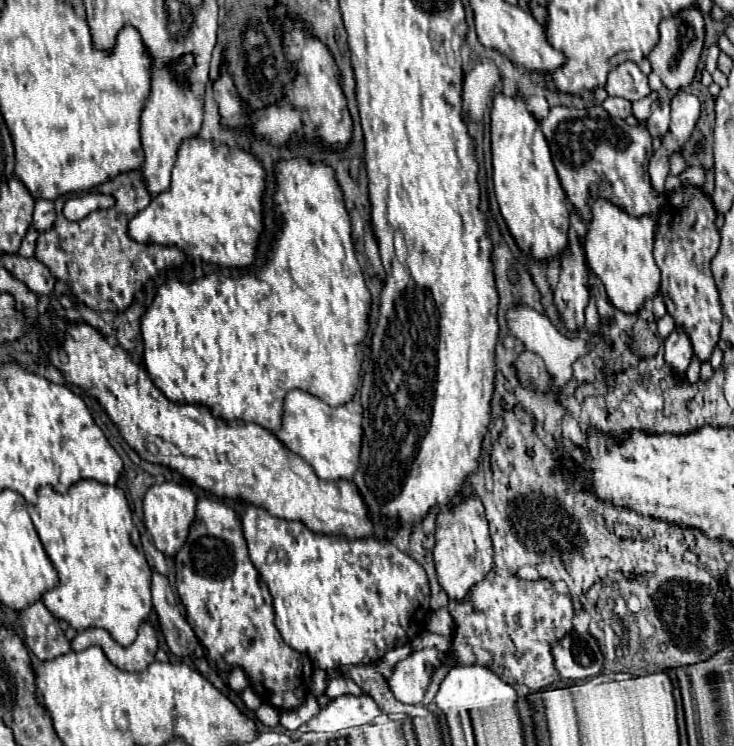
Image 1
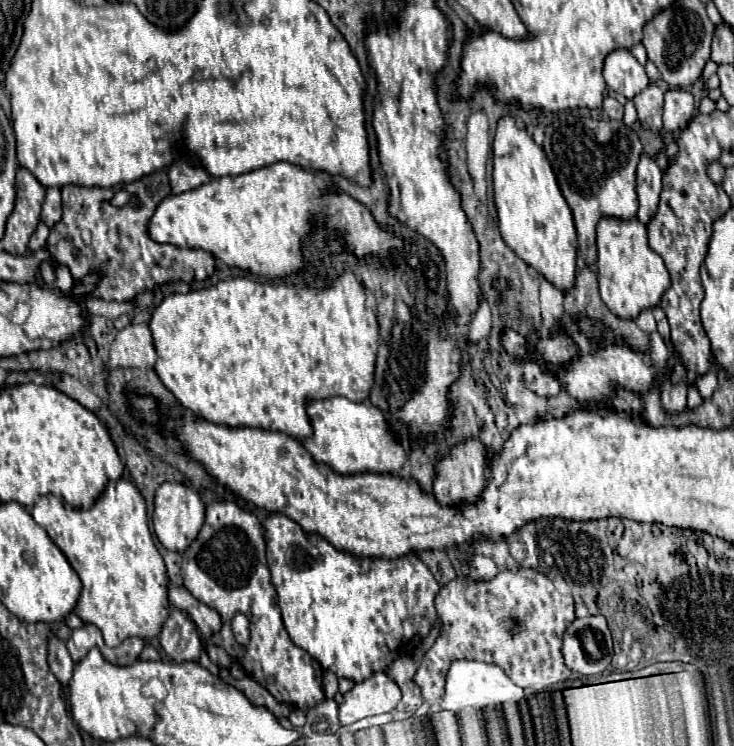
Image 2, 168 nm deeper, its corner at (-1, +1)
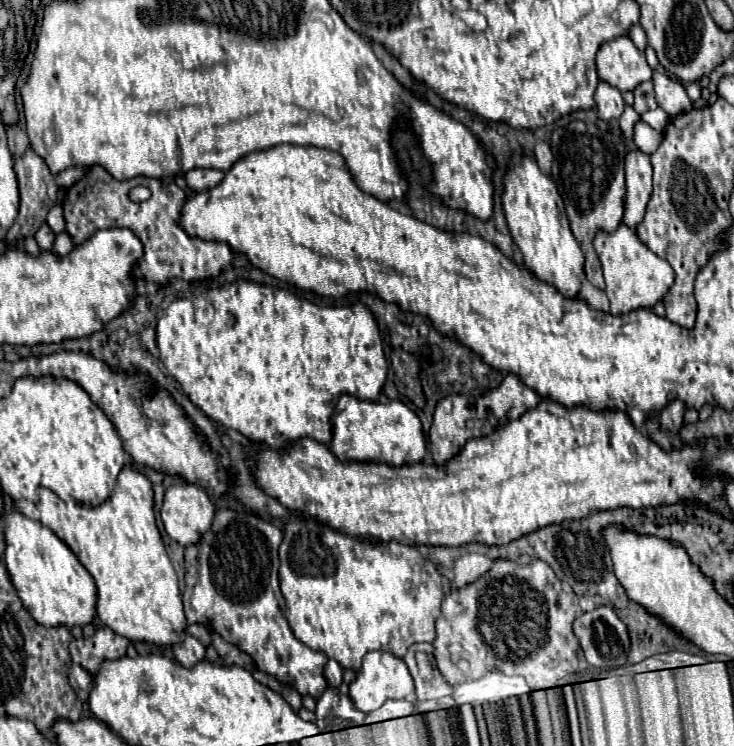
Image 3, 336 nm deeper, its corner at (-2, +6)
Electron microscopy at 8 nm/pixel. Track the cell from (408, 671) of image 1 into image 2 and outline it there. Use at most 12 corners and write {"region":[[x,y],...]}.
{"region":[[533,568],[445,584],[415,682],[441,700],[453,660],[521,688],[571,676],[573,596]]}

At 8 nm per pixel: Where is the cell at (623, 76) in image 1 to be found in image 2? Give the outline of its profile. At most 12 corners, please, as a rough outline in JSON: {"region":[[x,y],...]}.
{"region":[[625,48],[605,58],[607,90],[629,100],[649,86],[645,68]]}

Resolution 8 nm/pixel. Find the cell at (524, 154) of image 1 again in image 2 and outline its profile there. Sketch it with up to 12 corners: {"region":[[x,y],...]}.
{"region":[[511,116],[493,138],[505,244],[573,288],[577,234],[545,152]]}

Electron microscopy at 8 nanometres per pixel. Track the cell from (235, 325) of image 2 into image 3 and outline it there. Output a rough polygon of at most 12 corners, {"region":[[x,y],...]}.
{"region":[[177,298],[160,361],[250,441],[330,441],[386,379],[362,303]]}

